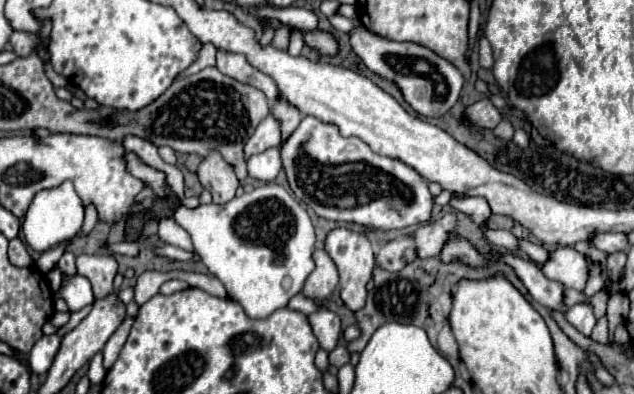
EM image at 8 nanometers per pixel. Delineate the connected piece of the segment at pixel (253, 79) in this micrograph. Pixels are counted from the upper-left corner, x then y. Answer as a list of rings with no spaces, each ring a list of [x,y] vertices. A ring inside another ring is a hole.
[[[217,49],[217,69],[233,77],[239,83],[247,83],[247,85],[261,89],[269,101],[273,101],[279,95],[275,81],[263,71],[259,71],[257,67],[253,67],[243,53],[231,53],[231,51]]]

